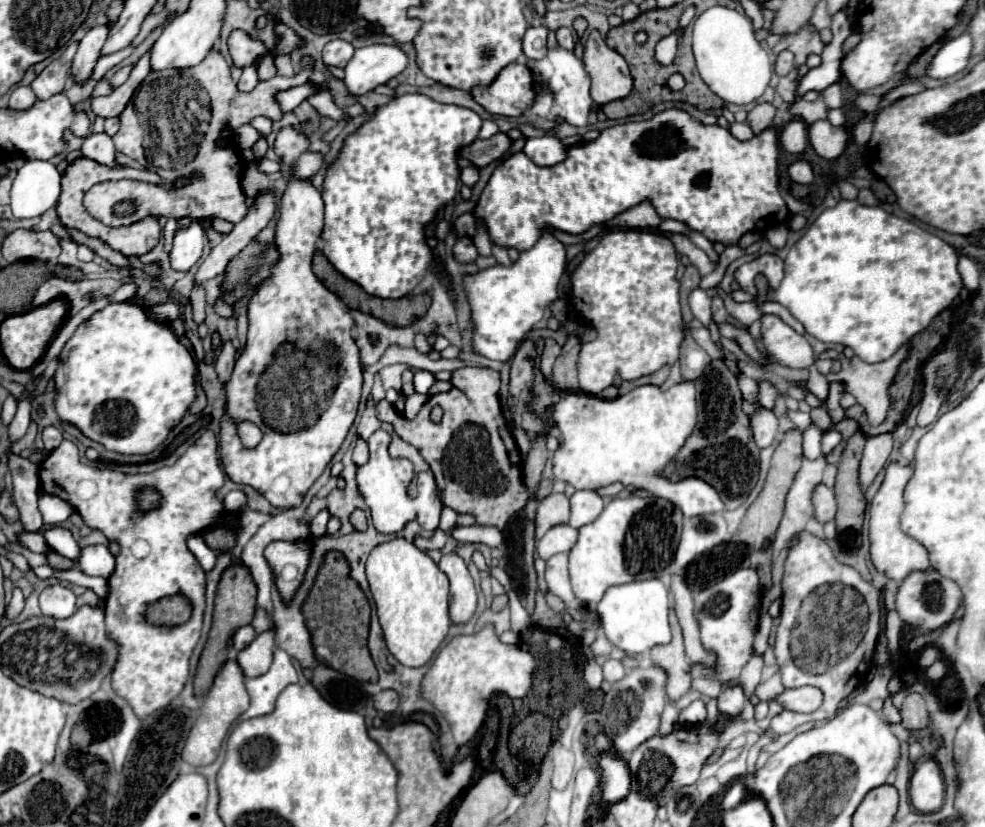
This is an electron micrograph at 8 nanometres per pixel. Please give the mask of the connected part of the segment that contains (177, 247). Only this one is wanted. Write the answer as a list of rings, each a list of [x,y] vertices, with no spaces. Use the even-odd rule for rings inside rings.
[[[195,221],[185,231],[177,231],[173,239],[173,247],[169,253],[171,267],[175,271],[189,271],[203,255],[203,227]]]

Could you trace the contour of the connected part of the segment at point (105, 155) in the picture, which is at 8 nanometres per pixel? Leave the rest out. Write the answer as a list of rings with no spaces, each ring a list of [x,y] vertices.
[[[107,133],[89,135],[83,141],[81,153],[105,167],[117,167],[117,149],[113,145],[113,139]]]

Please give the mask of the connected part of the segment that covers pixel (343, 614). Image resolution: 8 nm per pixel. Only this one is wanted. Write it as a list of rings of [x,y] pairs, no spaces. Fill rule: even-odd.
[[[329,553],[325,565],[319,569],[309,599],[303,605],[307,629],[315,657],[323,659],[329,667],[365,683],[377,683],[379,675],[367,649],[367,625],[369,625],[369,603],[359,585],[349,579],[349,565],[339,553]]]

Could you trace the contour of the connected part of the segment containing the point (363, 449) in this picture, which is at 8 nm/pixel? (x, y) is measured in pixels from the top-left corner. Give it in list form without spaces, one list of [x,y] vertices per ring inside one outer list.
[[[359,439],[359,441],[357,441],[357,447],[355,447],[355,451],[353,451],[353,463],[355,463],[357,467],[361,467],[361,465],[367,461],[367,457],[369,457],[367,443],[365,443],[363,439]]]

